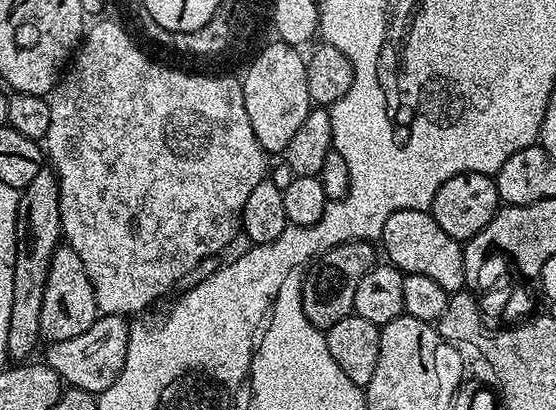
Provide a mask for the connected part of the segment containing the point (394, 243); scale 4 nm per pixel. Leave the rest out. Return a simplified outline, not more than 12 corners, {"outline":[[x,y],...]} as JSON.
{"outline":[[429,210],[384,221],[380,247],[407,275],[463,290],[463,244]]}

